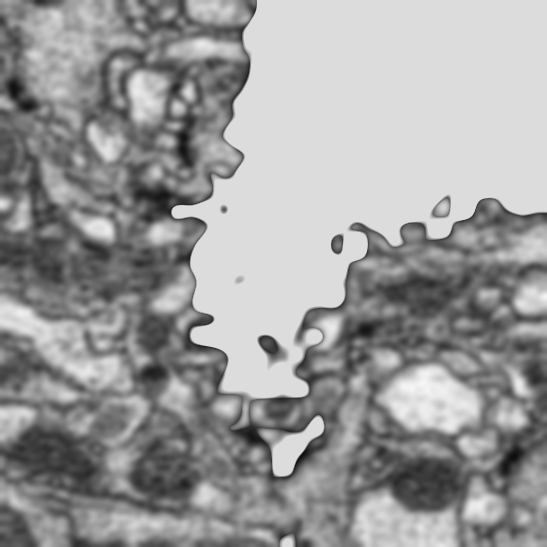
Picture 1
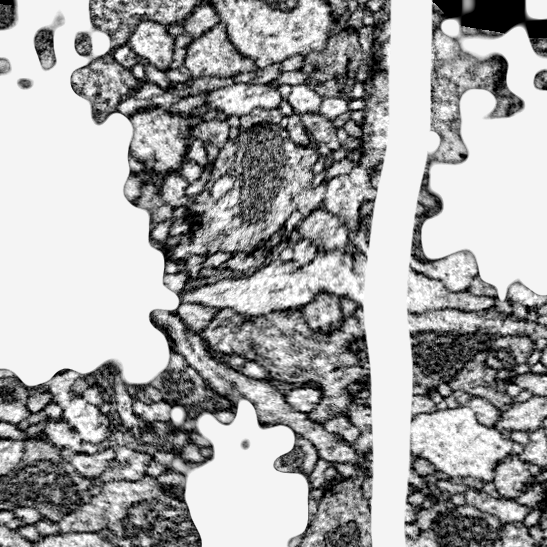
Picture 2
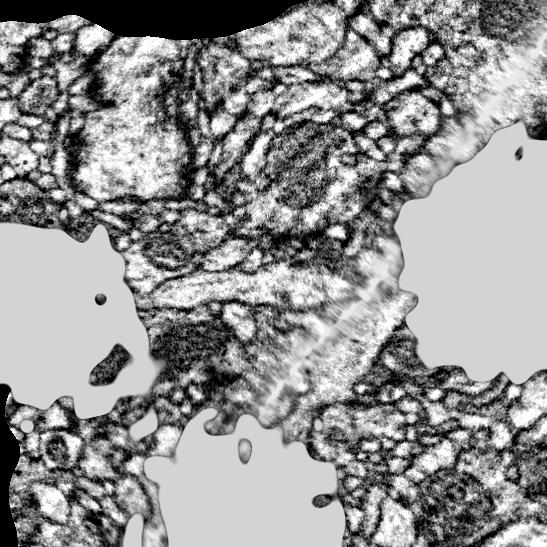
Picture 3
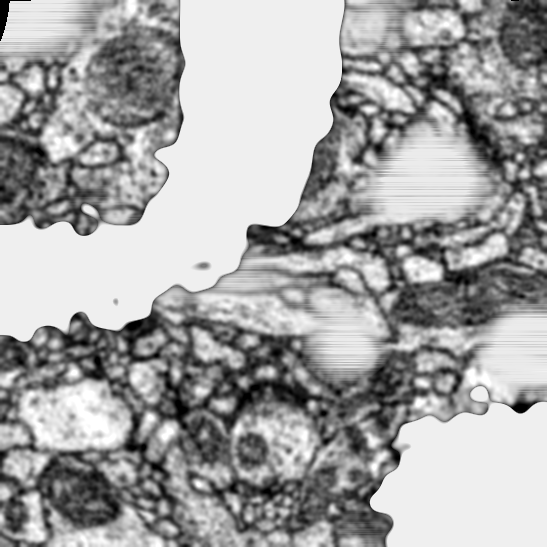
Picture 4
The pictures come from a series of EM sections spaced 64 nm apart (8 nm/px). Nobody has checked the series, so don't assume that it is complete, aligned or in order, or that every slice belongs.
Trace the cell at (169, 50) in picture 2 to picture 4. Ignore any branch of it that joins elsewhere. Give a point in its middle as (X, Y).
(441, 28)

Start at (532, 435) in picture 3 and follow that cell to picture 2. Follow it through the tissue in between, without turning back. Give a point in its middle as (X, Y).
(60, 434)

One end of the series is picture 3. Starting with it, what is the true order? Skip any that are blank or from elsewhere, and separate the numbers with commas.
3, 2, 1, 4

